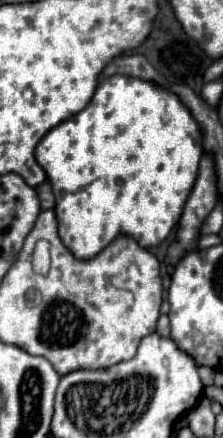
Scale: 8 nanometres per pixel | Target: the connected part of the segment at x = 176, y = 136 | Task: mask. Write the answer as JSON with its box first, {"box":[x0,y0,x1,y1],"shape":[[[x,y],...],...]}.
{"box":[35,74,203,258],"shape":[[[119,74],[101,80],[87,108],[49,130],[35,148],[35,160],[45,170],[57,200],[59,236],[79,258],[97,256],[119,234],[133,236],[143,248],[161,244],[183,212],[201,156],[203,134],[179,96],[151,80]]]}

